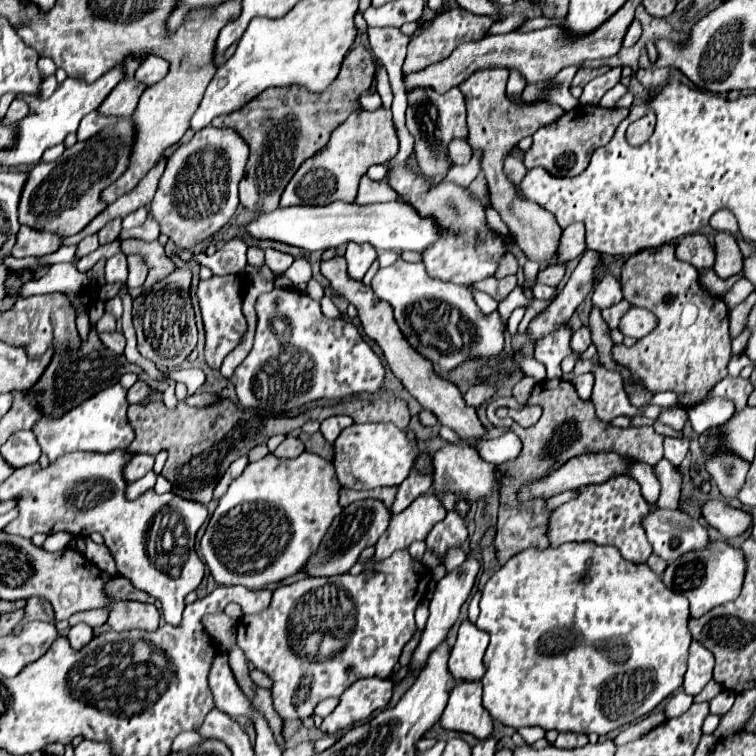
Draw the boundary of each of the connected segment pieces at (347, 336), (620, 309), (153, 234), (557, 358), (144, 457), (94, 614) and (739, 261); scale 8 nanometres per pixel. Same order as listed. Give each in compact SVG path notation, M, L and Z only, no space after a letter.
M275 288L257 298L255 310L255 344L231 378L243 408L283 416L311 402L341 402L359 394L375 394L383 386L385 364L361 338L357 326L341 318L327 320L321 304L307 294Z
M621 300L619 304L613 304L609 308L605 308L601 314L603 314L603 320L609 324L611 330L615 330L619 326L619 320L627 314L627 308L631 308L631 304L627 300Z
M148 214L147 220L142 226L125 230L122 229L118 238L119 240L125 240L128 238L137 238L137 239L158 239L160 235L160 229L153 217Z
M561 326L557 332L549 334L543 340L537 340L535 344L535 358L545 364L547 378L561 378L561 360L571 354L571 330L567 326Z
M135 454L131 458L131 462L127 464L123 474L125 474L127 482L135 482L135 480L143 478L153 468L153 464L155 464L155 456L153 454Z
M87 610L87 612L77 612L75 616L69 618L69 624L75 626L79 622L85 622L89 624L91 628L101 628L107 620L107 612L105 610Z
M717 232L715 234L715 250L717 250L717 262L715 262L713 270L721 278L729 278L729 276L741 272L745 258L731 234Z

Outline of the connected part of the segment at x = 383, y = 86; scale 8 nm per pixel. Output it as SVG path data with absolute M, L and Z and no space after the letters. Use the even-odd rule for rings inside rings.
M377 68L377 92L383 100L383 108L391 108L391 100L393 100L393 94L391 94L391 88L389 88L389 80L387 80L387 72L385 68Z

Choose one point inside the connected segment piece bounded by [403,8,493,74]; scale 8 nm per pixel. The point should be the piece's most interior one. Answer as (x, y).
(446, 32)

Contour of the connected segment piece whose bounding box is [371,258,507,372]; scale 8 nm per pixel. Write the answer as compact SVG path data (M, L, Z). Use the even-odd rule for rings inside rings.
M399 258L389 268L381 268L371 286L379 298L393 306L395 320L407 342L443 372L449 372L471 358L481 358L483 364L489 364L503 354L507 322L501 320L499 312L483 314L469 288L427 276L421 262L413 264Z

